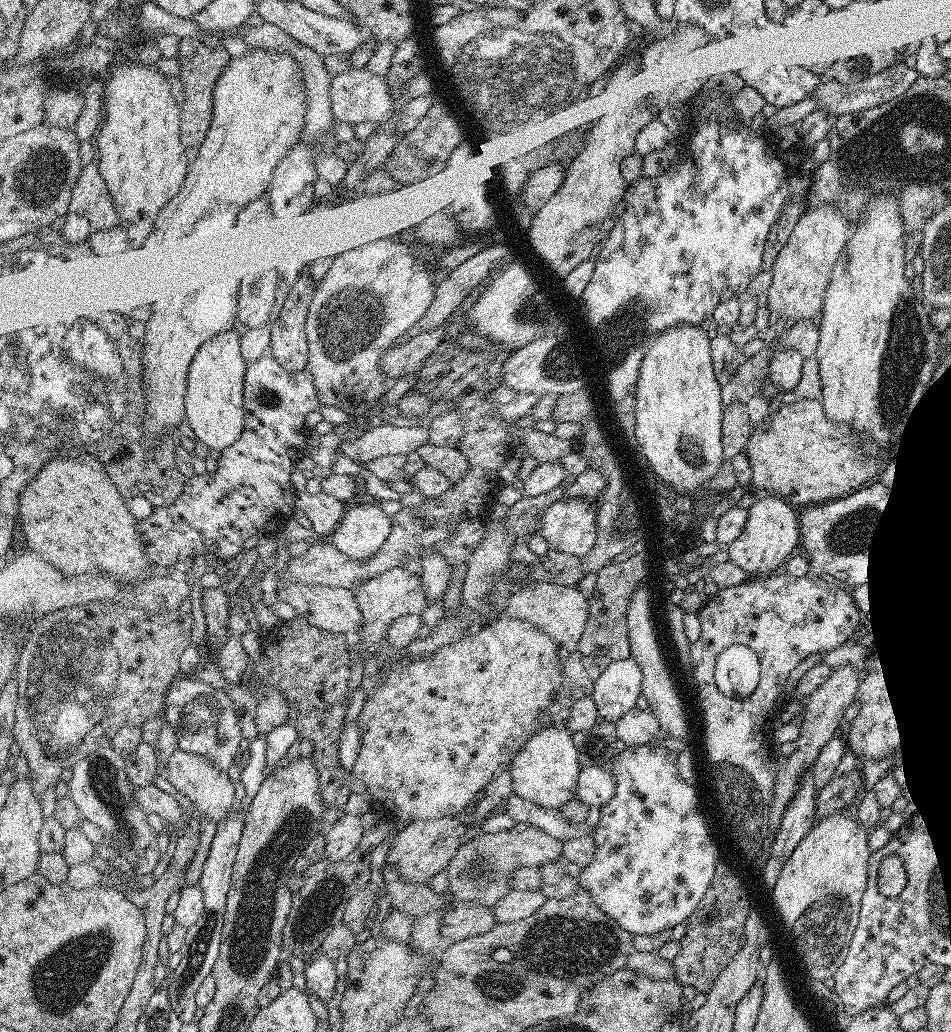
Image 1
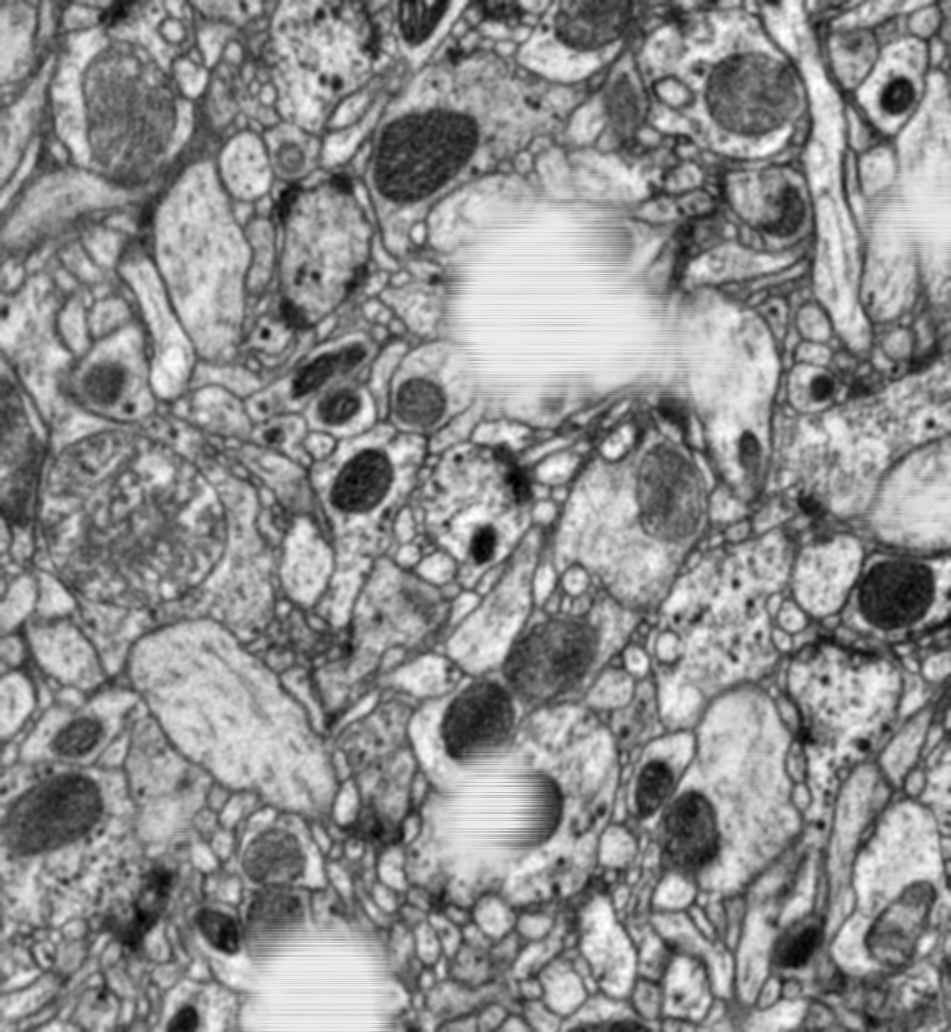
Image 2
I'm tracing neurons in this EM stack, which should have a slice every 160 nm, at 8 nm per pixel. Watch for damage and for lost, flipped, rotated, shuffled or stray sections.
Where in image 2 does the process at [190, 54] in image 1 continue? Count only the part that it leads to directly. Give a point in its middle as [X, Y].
[259, 235]

